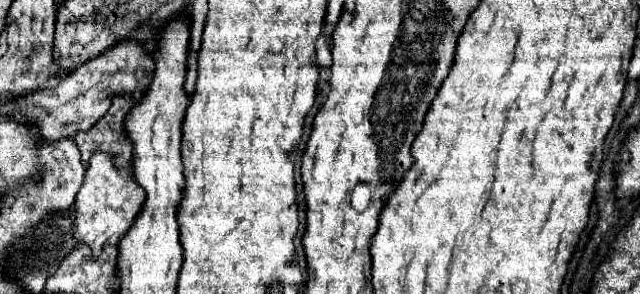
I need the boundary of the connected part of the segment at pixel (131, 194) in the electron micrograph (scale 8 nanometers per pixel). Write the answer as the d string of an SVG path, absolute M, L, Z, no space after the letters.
M96 152L90 158L90 166L86 170L84 184L74 202L74 208L76 208L74 236L78 236L80 242L88 244L94 252L94 258L98 258L102 254L102 248L108 242L108 238L112 238L112 236L122 238L130 230L144 200L146 200L146 192L142 186L138 186L134 176L130 172L120 174L112 162L112 154Z

